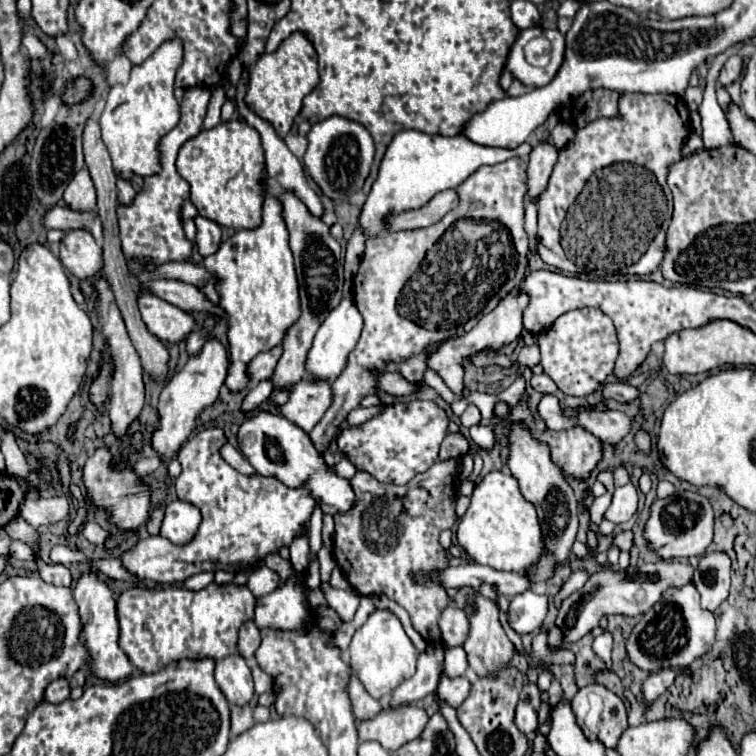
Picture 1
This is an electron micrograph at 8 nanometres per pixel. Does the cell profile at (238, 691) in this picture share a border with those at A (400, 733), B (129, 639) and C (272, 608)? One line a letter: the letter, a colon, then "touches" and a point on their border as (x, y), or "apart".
A: apart
B: touches (225, 657)
C: apart

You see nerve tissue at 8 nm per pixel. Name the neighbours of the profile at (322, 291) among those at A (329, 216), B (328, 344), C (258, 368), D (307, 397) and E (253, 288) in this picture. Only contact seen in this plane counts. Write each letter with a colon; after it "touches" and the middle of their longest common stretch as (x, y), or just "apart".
A: touches (324, 222)
B: touches (314, 336)
C: touches (277, 361)
D: touches (286, 391)
E: touches (294, 270)

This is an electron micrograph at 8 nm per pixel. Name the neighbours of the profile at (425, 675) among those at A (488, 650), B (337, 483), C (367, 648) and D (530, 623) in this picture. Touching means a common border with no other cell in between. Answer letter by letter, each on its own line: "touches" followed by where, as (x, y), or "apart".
A: apart
B: apart
C: touches (406, 678)
D: apart

